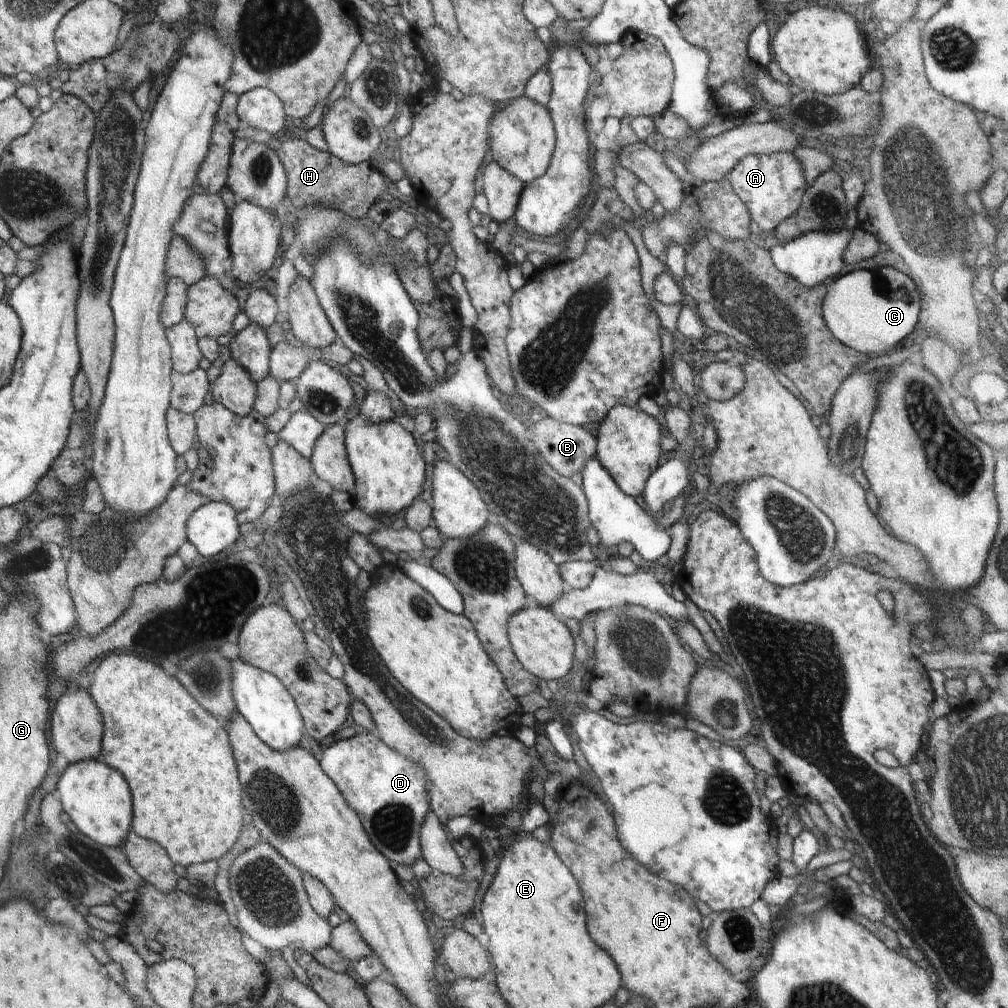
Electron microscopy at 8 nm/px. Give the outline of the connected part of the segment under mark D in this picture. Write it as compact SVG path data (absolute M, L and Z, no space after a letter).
M374 732L358 733L349 739L336 741L324 750L319 763L326 776L334 781L344 800L362 821L370 842L392 863L392 866L412 866L414 860L422 857L421 826L426 813L430 810L430 803L427 793L429 779L421 765L416 765L398 750L386 746Z

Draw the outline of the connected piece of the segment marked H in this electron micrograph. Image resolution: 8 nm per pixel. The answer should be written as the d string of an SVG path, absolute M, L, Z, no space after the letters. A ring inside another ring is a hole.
M302 139L286 140L273 146L287 176L287 196L297 210L326 203L357 219L366 218L370 206L388 190L388 177L369 162L351 165L328 150L318 150Z

